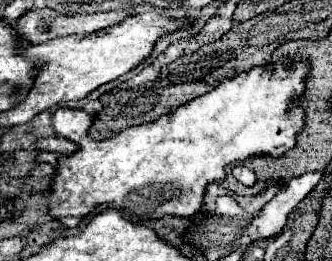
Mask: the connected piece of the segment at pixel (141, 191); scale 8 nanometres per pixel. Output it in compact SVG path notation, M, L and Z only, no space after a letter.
M293 58L255 66L231 80L221 82L217 88L199 96L175 112L161 116L155 122L143 126L131 126L107 140L93 140L87 132L93 124L93 116L85 110L59 108L53 116L53 128L58 136L73 140L79 150L73 156L59 158L57 176L49 194L49 214L63 222L67 228L75 228L81 220L101 204L121 206L127 198L127 218L135 224L157 220L163 216L193 216L201 210L205 190L213 182L225 180L225 166L243 162L253 156L283 156L297 142L305 126L305 110L299 108L305 84L309 76L309 64Z

